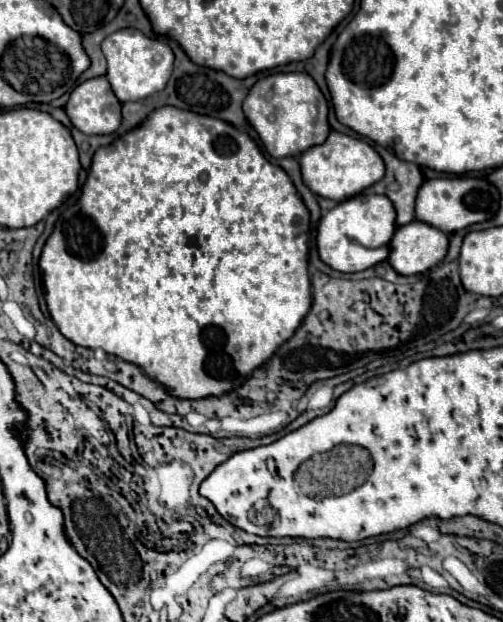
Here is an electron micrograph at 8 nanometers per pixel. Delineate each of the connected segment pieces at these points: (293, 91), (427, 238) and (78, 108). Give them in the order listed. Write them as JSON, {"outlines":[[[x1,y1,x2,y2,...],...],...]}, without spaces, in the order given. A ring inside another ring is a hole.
{"outlines":[[[278,72,260,78,246,96,242,110,274,158,300,156,308,148,324,144,330,134,328,102,316,82,304,72]],[[414,220,408,226,398,226,388,260,398,274,412,276,422,274,442,262,446,252,448,236,434,226]],[[106,76,82,82,70,94,66,114,84,134,112,134,122,122,120,100,112,94]]]}

